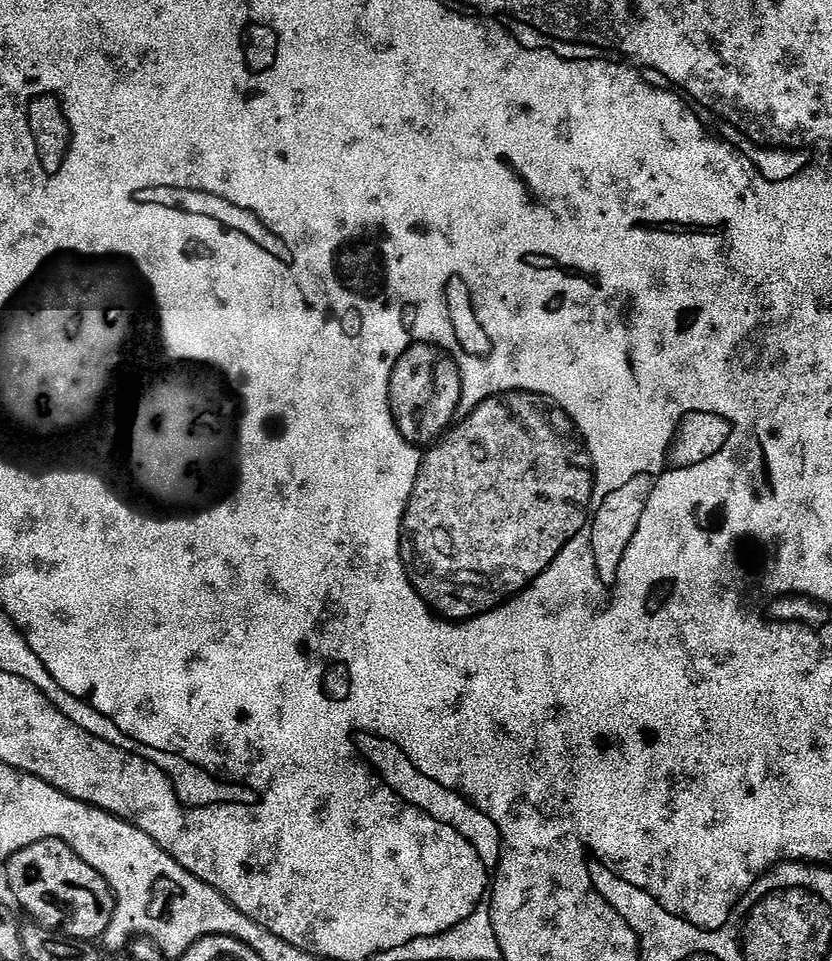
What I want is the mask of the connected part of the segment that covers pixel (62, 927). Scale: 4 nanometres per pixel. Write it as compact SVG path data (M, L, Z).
M43 840L34 842L34 846L26 846L26 850L15 852L6 861L8 868L8 884L16 895L16 900L29 912L31 919L51 932L58 932L75 942L86 940L96 942L101 939L110 926L110 918L114 914L116 897L112 888L66 842L61 840Z

